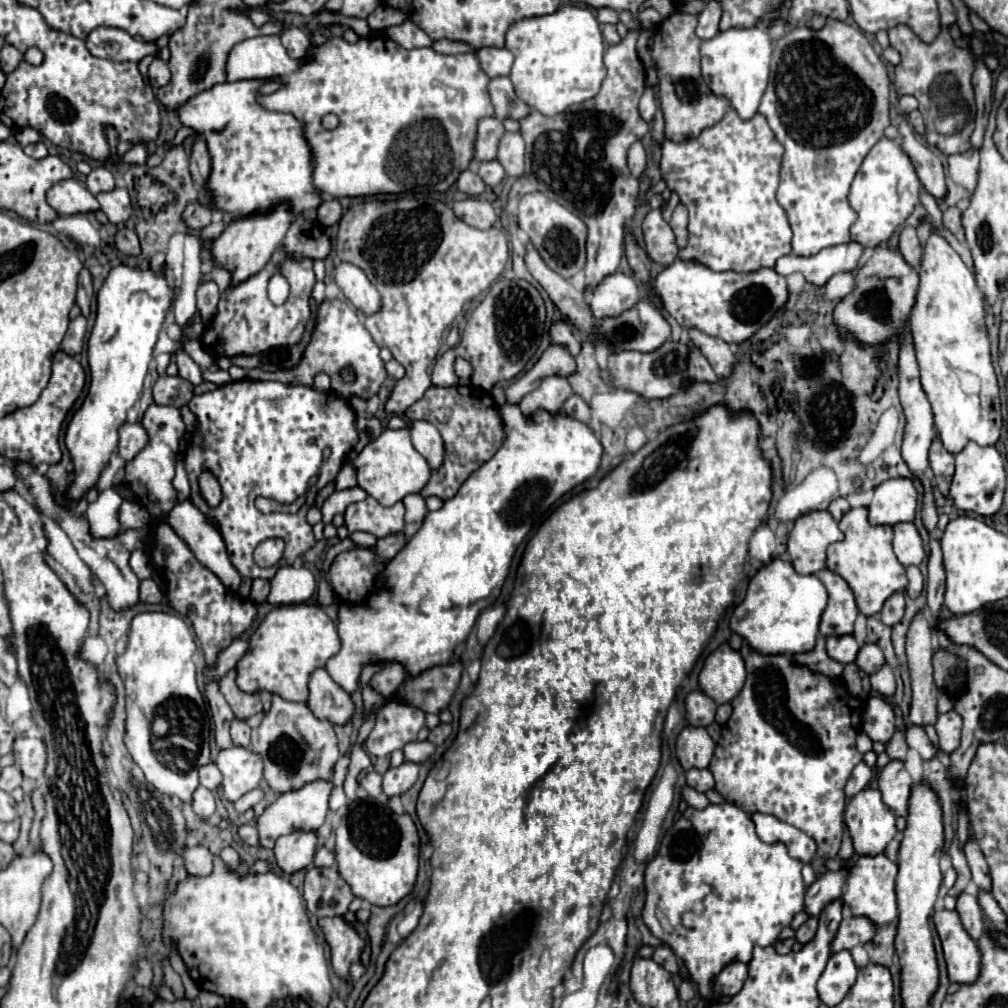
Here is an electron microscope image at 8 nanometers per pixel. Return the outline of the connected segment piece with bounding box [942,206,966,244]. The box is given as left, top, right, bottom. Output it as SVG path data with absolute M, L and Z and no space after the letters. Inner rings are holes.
M952 206L952 208L946 208L944 210L944 220L942 220L942 224L944 224L944 228L948 228L962 244L966 244L966 240L964 240L964 230L962 230L962 224L960 224L960 208L956 208L956 206Z

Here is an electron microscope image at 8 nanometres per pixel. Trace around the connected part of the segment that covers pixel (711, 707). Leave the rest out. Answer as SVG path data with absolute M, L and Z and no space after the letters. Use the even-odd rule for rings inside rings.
M694 690L686 696L686 718L690 726L710 726L714 722L716 702L704 692Z

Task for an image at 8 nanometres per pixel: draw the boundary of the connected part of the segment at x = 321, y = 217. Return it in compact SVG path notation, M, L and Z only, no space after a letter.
M326 200L318 206L318 222L326 228L336 224L340 220L340 216L342 216L342 208L340 208L338 200Z

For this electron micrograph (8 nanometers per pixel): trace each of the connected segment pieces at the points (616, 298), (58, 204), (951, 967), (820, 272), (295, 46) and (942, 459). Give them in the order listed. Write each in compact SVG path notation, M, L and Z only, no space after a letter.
M614 272L614 274L608 274L596 286L592 296L588 298L588 304L594 318L602 320L602 318L618 316L626 308L632 308L638 300L640 300L640 294L638 294L636 282L622 272Z
M74 178L60 180L58 184L54 184L48 190L46 200L60 216L70 216L70 214L80 214L80 212L96 212L100 208L96 198L86 190L84 184Z
M936 910L932 920L944 948L944 960L950 982L972 984L980 974L978 944L962 928L956 910Z
M856 242L834 246L834 248L824 248L814 256L802 258L802 256L782 256L776 262L776 272L778 274L792 274L792 272L802 272L804 278L816 286L822 286L828 282L830 276L838 272L848 272L856 268L860 256L862 256L862 246Z
M288 28L282 32L282 44L288 52L288 56L292 56L294 60L300 60L306 50L310 48L310 40L306 38L306 34L300 28Z
M934 440L930 446L930 468L934 472L938 490L942 492L942 496L948 496L954 476L954 456L944 450L940 440Z

